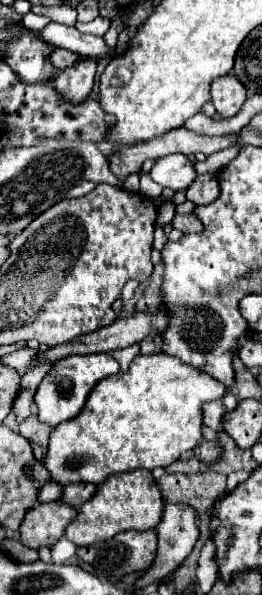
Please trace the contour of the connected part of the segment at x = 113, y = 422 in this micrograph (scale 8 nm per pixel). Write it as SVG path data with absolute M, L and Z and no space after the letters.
M150 354L136 356L130 364L128 372L118 372L114 376L104 378L94 386L88 396L88 402L80 416L62 422L50 434L48 444L48 460L46 468L52 480L60 484L70 482L94 482L100 484L110 474L132 472L138 468L154 470L166 468L180 458L182 452L194 450L202 440L202 406L206 402L218 400L226 394L226 386L204 374L194 366L186 366L180 358L168 354Z

